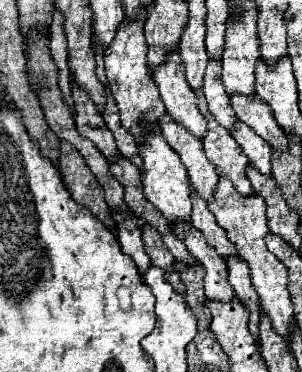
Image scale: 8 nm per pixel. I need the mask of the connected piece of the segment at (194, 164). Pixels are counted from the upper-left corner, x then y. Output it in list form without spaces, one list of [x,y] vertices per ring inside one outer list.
[[[169,114],[161,116],[159,128],[161,128],[161,134],[165,136],[167,144],[179,154],[181,162],[185,162],[191,186],[209,204],[213,200],[213,192],[219,184],[219,176],[203,152],[203,142],[197,140],[195,136],[189,136],[189,132],[185,132],[185,128],[181,128],[177,122],[173,122],[173,118]]]

